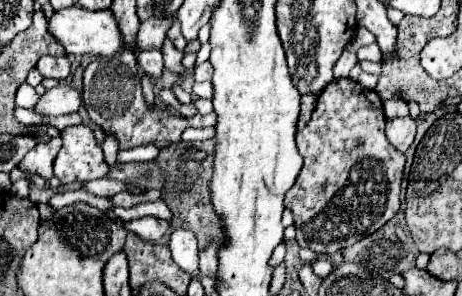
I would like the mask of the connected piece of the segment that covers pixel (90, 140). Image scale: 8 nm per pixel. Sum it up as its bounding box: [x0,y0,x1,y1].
[54,126,108,183]

